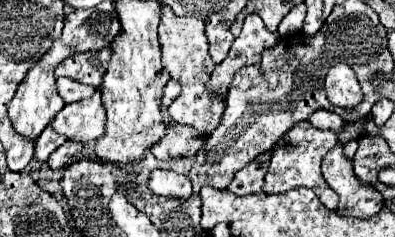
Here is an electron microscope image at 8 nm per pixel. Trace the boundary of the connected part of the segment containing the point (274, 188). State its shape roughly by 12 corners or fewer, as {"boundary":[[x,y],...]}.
{"boundary":[[297,122],[269,150],[263,192],[307,186],[339,202],[321,174],[323,156],[361,138],[365,122],[319,130]]}

